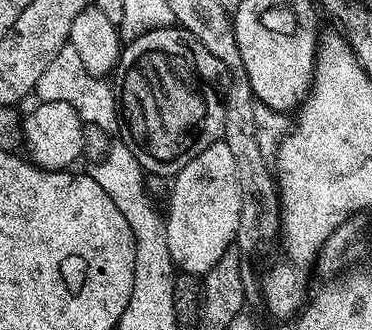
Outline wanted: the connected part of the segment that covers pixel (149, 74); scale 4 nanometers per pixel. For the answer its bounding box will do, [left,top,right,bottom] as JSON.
[115,24,225,179]

